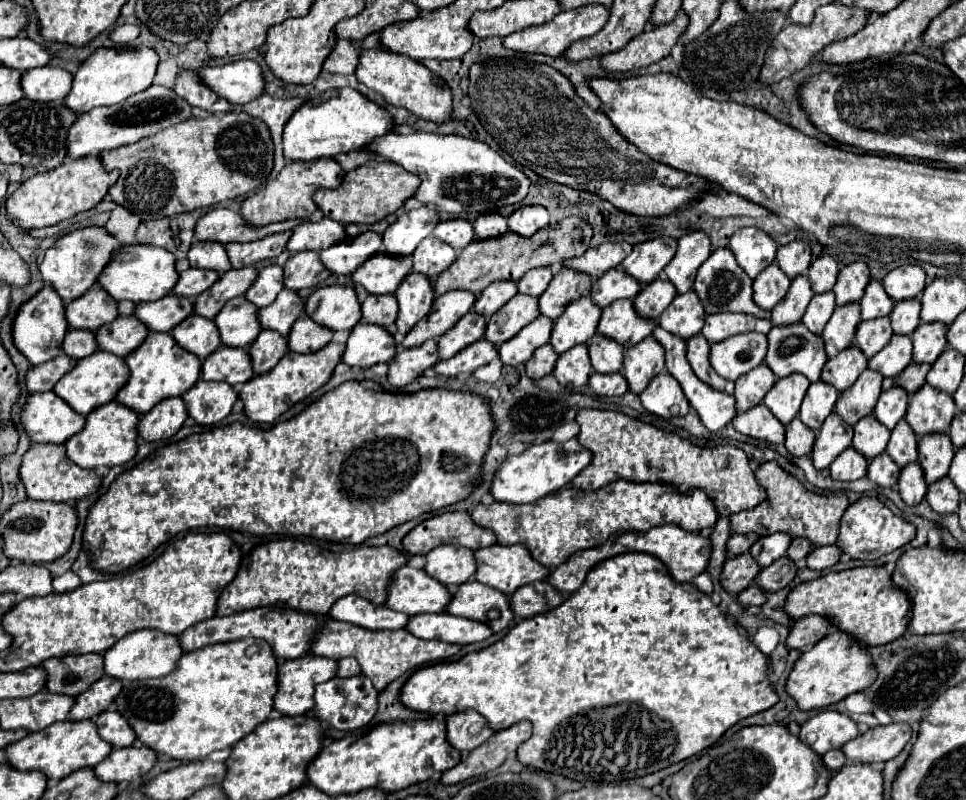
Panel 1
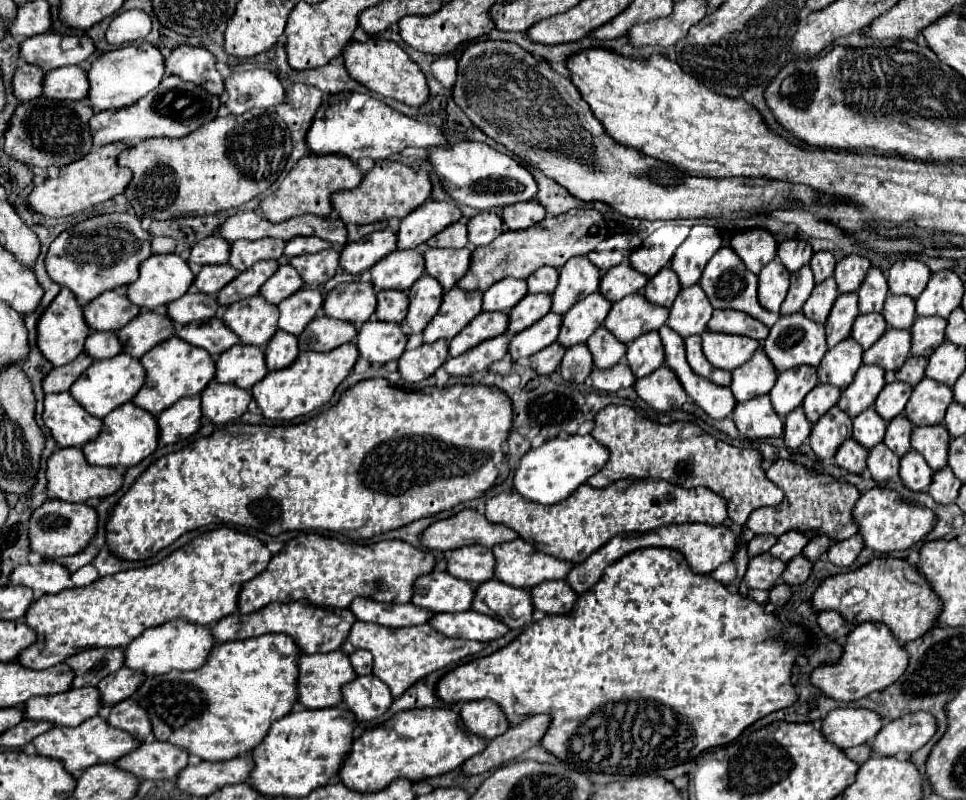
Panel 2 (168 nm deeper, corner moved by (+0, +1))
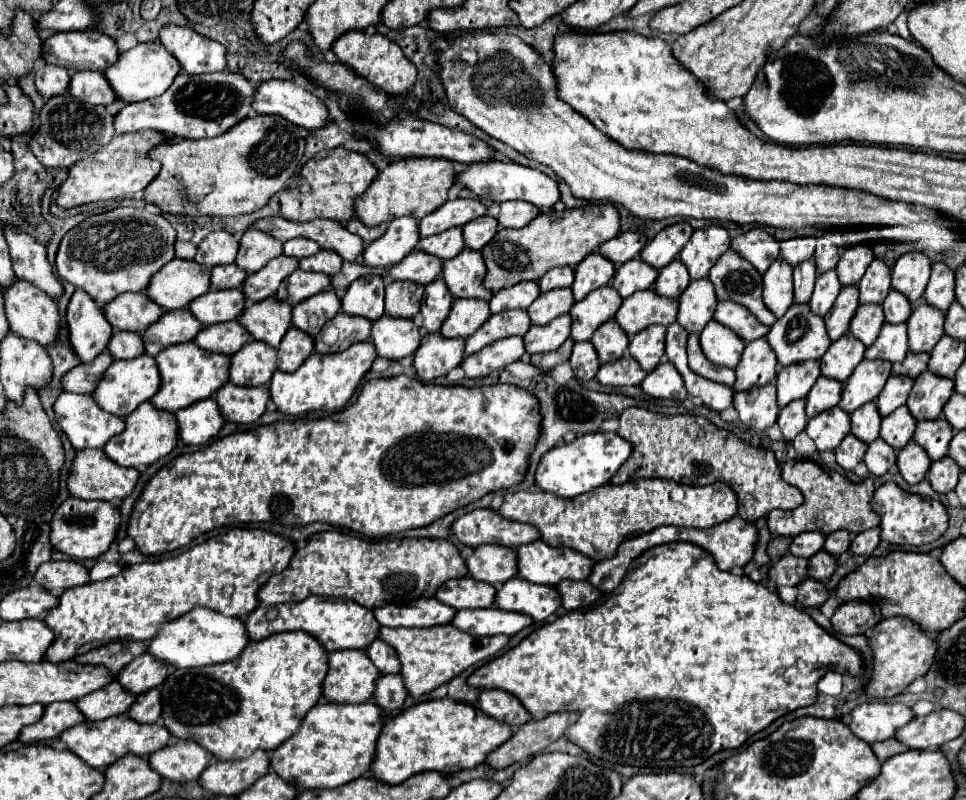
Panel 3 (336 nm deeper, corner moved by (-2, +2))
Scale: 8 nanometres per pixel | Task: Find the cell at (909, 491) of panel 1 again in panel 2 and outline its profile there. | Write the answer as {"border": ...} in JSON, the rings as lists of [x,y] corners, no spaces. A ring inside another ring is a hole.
{"border":[[[910,450],[900,458],[900,478],[906,488],[920,492],[926,486],[930,486],[932,470],[916,450]]]}

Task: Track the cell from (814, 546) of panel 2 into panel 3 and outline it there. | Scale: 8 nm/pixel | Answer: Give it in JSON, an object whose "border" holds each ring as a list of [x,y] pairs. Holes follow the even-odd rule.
{"border":[[[834,531],[826,537],[826,543],[824,543],[824,551],[832,553],[832,555],[840,555],[840,553],[844,553],[842,549],[848,549],[848,547],[850,547],[848,531]]]}

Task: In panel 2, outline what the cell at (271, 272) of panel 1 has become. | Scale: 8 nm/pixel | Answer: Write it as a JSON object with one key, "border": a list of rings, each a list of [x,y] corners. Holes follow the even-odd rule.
{"border":[[[284,264],[278,268],[278,274],[274,274],[260,290],[260,294],[270,302],[270,304],[280,304],[294,292],[298,292],[304,286],[302,276],[290,266]]]}

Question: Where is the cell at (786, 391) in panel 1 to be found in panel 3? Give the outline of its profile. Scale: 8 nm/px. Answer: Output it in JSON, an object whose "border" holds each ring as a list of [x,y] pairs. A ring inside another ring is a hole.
{"border":[[[802,361],[782,367],[776,379],[778,407],[782,409],[790,401],[804,399],[818,377],[820,377],[820,361]]]}

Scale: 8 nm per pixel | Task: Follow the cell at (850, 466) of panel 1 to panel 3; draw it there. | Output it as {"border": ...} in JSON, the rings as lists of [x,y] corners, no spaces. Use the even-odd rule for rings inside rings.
{"border":[[[846,435],[844,441],[840,443],[840,447],[834,451],[836,453],[836,461],[842,469],[846,471],[854,471],[854,467],[864,459],[864,453],[866,453],[866,443],[860,441],[858,437],[854,435]]]}

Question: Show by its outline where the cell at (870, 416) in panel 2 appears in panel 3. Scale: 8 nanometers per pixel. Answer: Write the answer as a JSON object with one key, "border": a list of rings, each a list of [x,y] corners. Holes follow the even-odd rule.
{"border":[[[874,403],[856,409],[856,413],[852,413],[850,419],[852,419],[852,435],[862,439],[864,443],[872,443],[874,439],[878,439],[882,417]]]}

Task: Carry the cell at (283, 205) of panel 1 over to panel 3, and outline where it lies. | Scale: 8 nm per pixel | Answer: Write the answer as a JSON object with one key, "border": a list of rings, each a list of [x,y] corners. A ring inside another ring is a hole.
{"border":[[[342,147],[316,153],[300,172],[302,175],[298,175],[300,180],[296,187],[288,187],[280,193],[280,215],[290,221],[312,221],[316,217],[326,217],[340,223],[354,217],[354,199],[366,191],[378,173],[366,155]]]}

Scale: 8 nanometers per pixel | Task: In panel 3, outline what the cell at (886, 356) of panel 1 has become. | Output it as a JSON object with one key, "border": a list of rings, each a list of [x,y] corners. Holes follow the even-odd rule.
{"border":[[[884,323],[884,327],[882,327],[878,339],[874,341],[874,345],[866,347],[864,357],[898,363],[898,361],[904,361],[906,353],[908,353],[906,325],[904,323],[898,323],[898,325]]]}

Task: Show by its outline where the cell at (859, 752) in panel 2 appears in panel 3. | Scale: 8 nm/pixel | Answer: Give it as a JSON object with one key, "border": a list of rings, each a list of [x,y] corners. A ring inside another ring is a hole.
{"border":[[[888,739],[888,741],[876,741],[876,743],[872,743],[870,747],[872,747],[872,751],[874,751],[874,755],[876,755],[876,759],[878,759],[880,763],[882,763],[882,761],[886,761],[888,757],[896,755],[896,753],[906,751],[906,747],[904,747],[902,743],[898,743],[896,739]]]}

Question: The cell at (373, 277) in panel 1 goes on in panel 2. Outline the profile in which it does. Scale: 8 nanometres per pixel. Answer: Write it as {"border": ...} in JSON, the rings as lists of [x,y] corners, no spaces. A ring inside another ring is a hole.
{"border":[[[396,250],[372,270],[376,290],[408,290],[424,274],[424,254],[418,250]]]}

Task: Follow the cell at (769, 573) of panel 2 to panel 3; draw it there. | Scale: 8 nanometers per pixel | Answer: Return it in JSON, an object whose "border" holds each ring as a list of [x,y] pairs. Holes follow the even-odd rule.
{"border":[[[786,553],[784,557],[780,557],[780,561],[776,561],[770,567],[768,581],[774,583],[776,587],[798,585],[800,581],[806,579],[806,565],[808,565],[808,559],[800,559],[800,557]]]}

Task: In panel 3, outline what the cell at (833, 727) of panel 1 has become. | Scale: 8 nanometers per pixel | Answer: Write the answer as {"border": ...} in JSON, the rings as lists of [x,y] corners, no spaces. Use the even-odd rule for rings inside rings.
{"border":[[[864,703],[850,713],[850,731],[866,741],[876,743],[894,737],[894,731],[912,719],[910,707],[902,703]]]}

